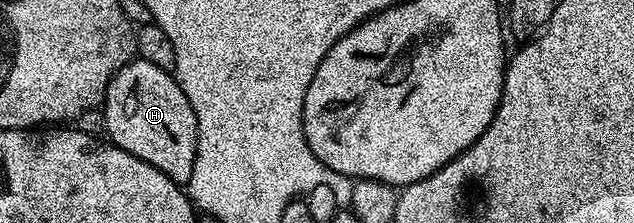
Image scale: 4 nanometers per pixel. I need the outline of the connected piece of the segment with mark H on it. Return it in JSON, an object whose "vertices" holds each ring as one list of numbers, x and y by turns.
{"vertices":[[143,60,127,62,110,80,102,103,104,129,111,145,154,164,170,180,186,184,194,172,196,155,196,117,186,92,169,71]]}

